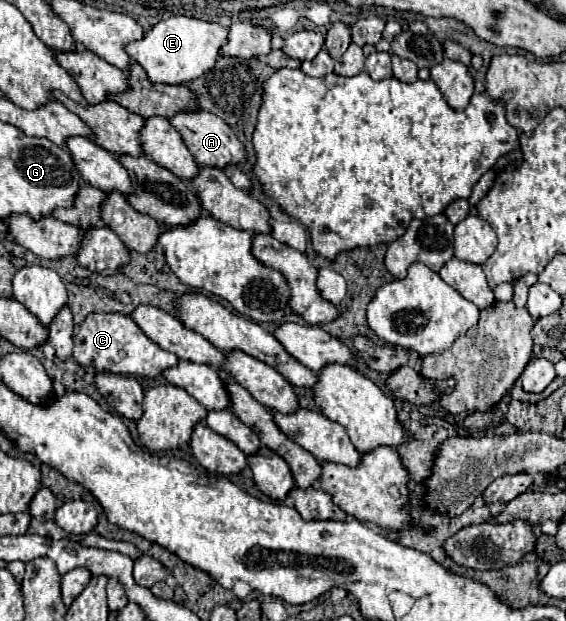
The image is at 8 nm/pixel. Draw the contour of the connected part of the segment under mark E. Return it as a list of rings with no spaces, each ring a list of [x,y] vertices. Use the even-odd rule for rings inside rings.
[[[171,16],[167,20],[157,22],[151,30],[147,30],[141,40],[129,42],[125,46],[125,52],[143,66],[151,82],[187,84],[213,68],[213,62],[217,60],[225,40],[227,30],[219,24],[187,16]]]

